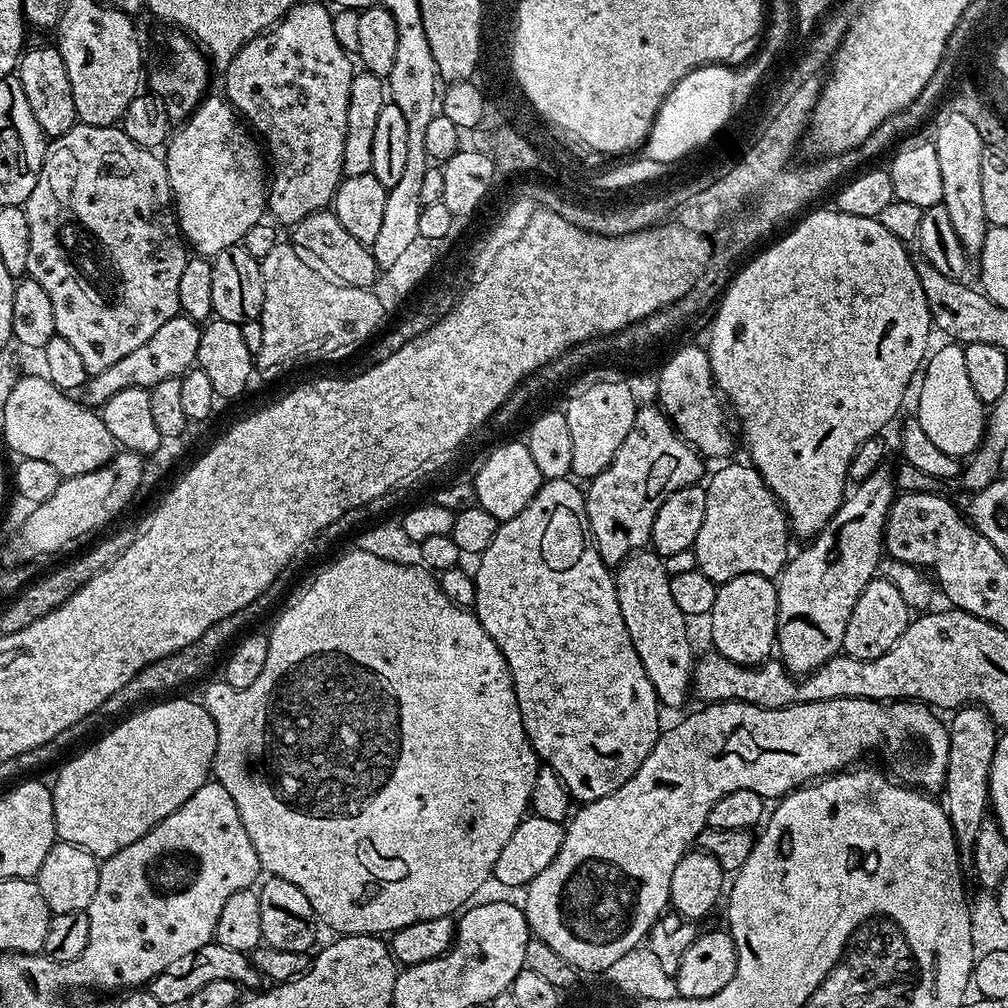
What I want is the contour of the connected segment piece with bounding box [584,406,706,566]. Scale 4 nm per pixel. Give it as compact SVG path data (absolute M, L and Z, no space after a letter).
M637 407L634 426L630 426L626 442L618 446L618 454L614 454L610 466L586 484L588 530L605 564L619 565L631 552L641 551L651 541L658 506L674 490L700 484L706 476L703 463L700 453L684 441L663 408Z

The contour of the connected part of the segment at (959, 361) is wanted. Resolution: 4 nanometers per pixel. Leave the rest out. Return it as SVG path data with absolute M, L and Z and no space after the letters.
M944 342L940 349L927 357L922 368L924 381L920 384L920 401L916 404L915 419L920 421L926 438L946 454L957 458L968 458L980 445L984 436L986 405L970 387L966 378L966 358L961 345Z

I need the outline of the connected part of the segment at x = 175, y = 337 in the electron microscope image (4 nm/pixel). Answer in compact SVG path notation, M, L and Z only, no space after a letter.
M177 314L170 318L170 322L164 323L154 333L154 338L142 342L138 350L126 354L126 358L114 362L106 370L95 373L86 385L87 403L92 406L103 406L114 394L118 394L127 388L152 389L158 382L166 382L171 376L183 376L189 368L196 364L198 354L198 342L200 341L201 325L189 316Z

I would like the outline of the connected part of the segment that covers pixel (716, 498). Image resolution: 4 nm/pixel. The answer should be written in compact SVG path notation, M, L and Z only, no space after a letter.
M751 463L728 464L706 480L706 519L696 539L696 566L716 585L742 574L779 577L790 559L790 528L772 491Z

